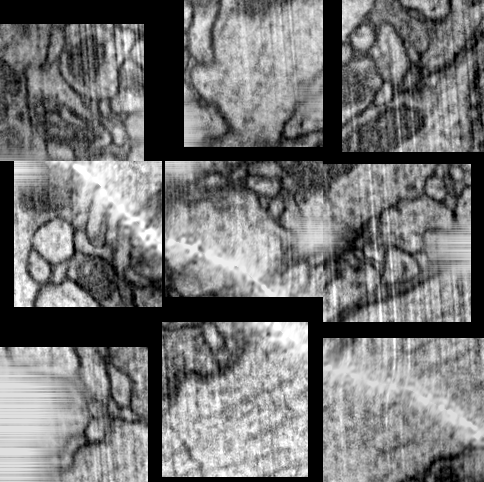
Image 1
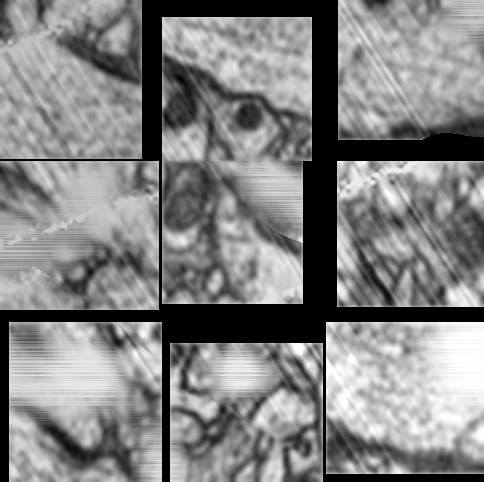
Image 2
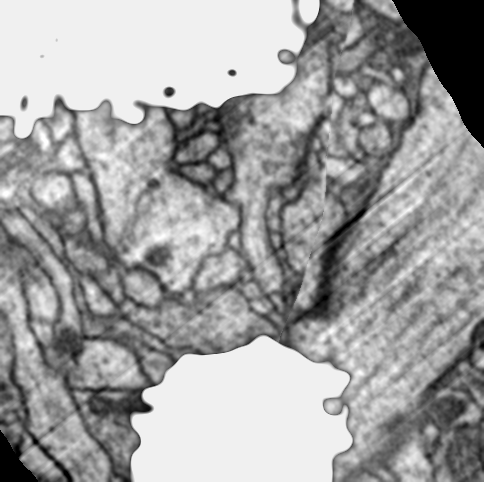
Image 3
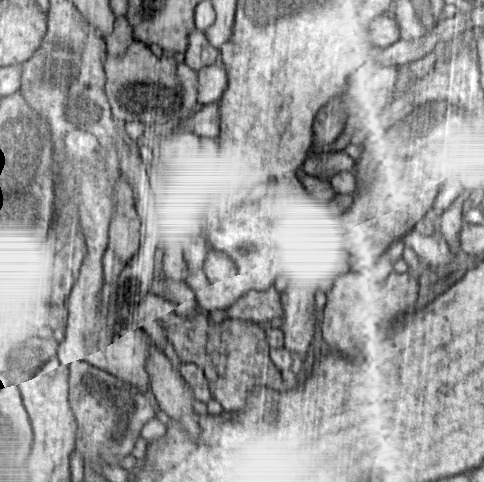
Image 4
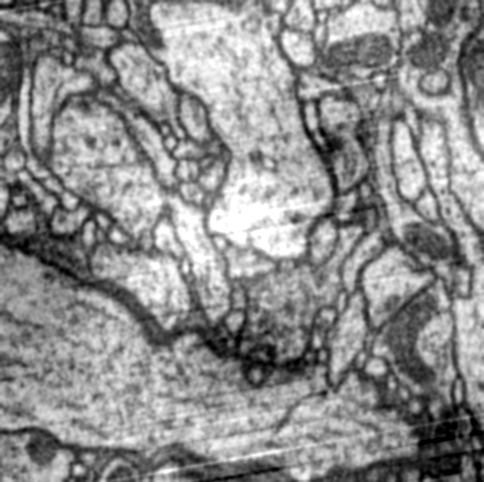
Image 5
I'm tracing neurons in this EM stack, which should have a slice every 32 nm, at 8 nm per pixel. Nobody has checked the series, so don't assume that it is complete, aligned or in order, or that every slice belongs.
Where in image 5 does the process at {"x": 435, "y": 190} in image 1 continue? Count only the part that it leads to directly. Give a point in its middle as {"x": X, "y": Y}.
{"x": 15, "y": 160}

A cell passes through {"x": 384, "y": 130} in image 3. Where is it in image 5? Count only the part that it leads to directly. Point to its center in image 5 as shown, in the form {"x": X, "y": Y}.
{"x": 21, "y": 224}

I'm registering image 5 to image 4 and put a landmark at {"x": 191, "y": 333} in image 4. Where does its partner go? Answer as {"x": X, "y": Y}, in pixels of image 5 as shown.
{"x": 318, "y": 278}

